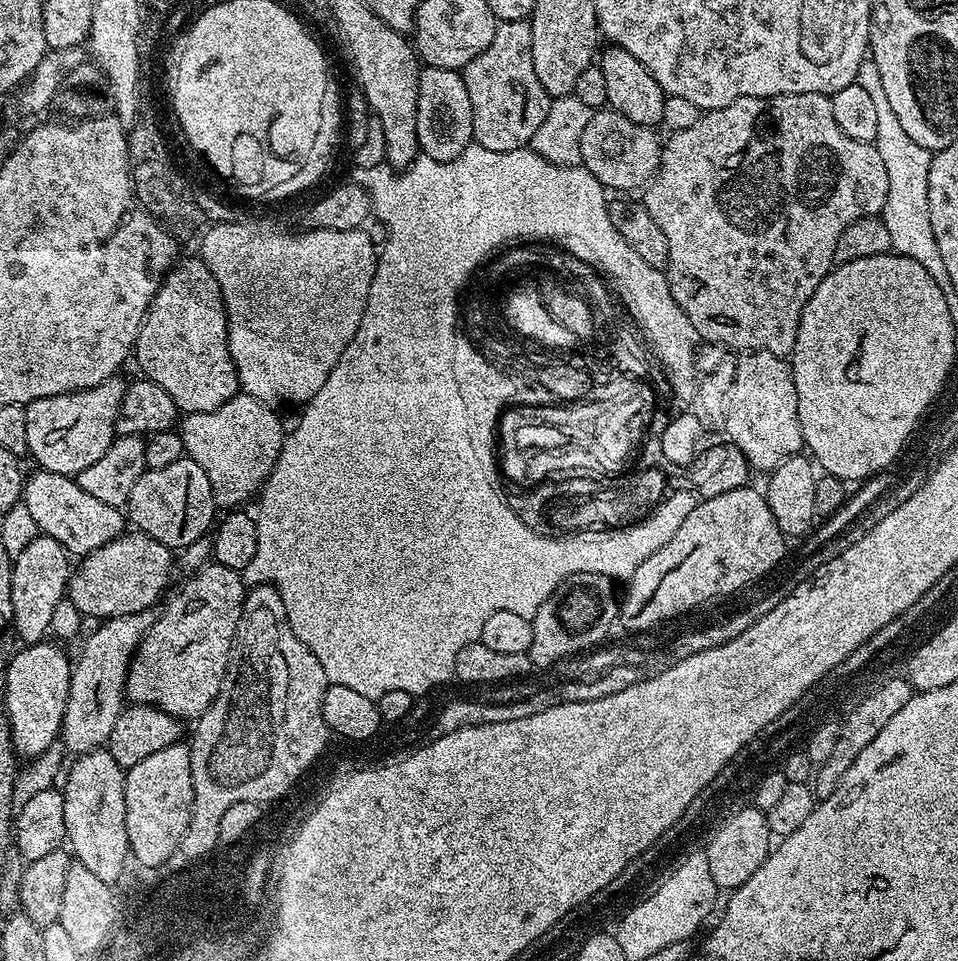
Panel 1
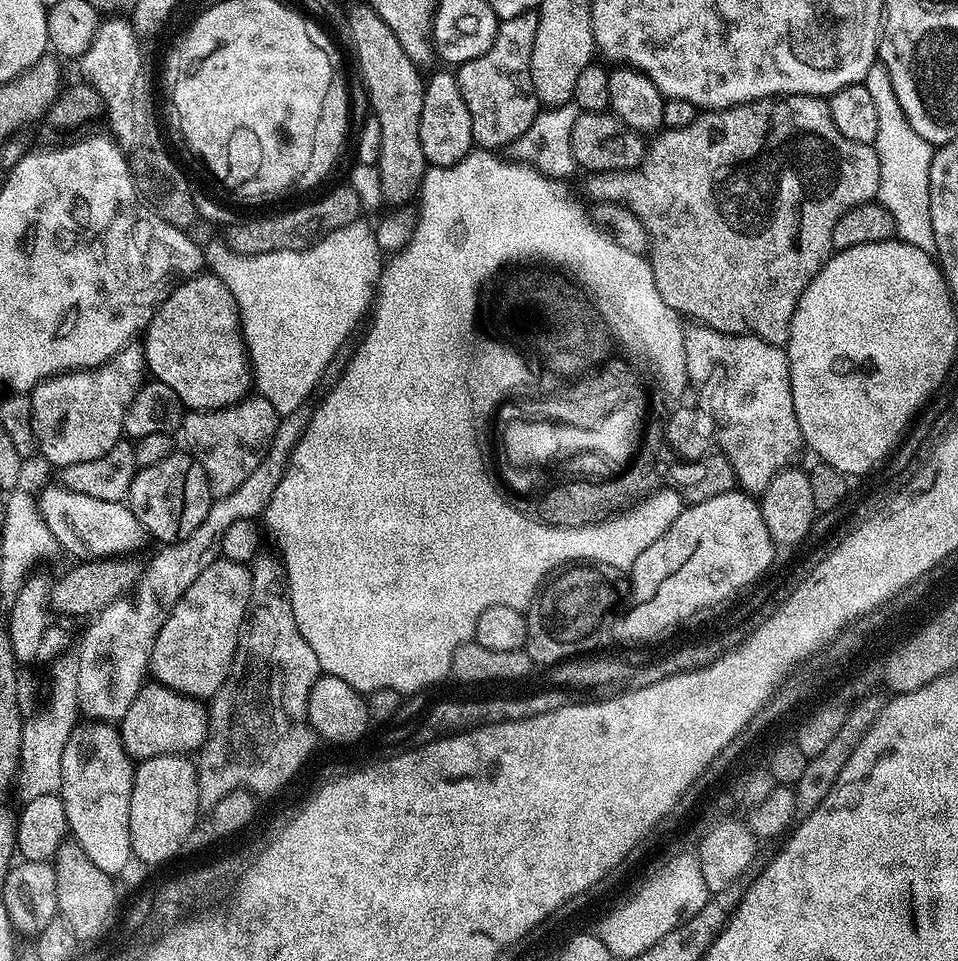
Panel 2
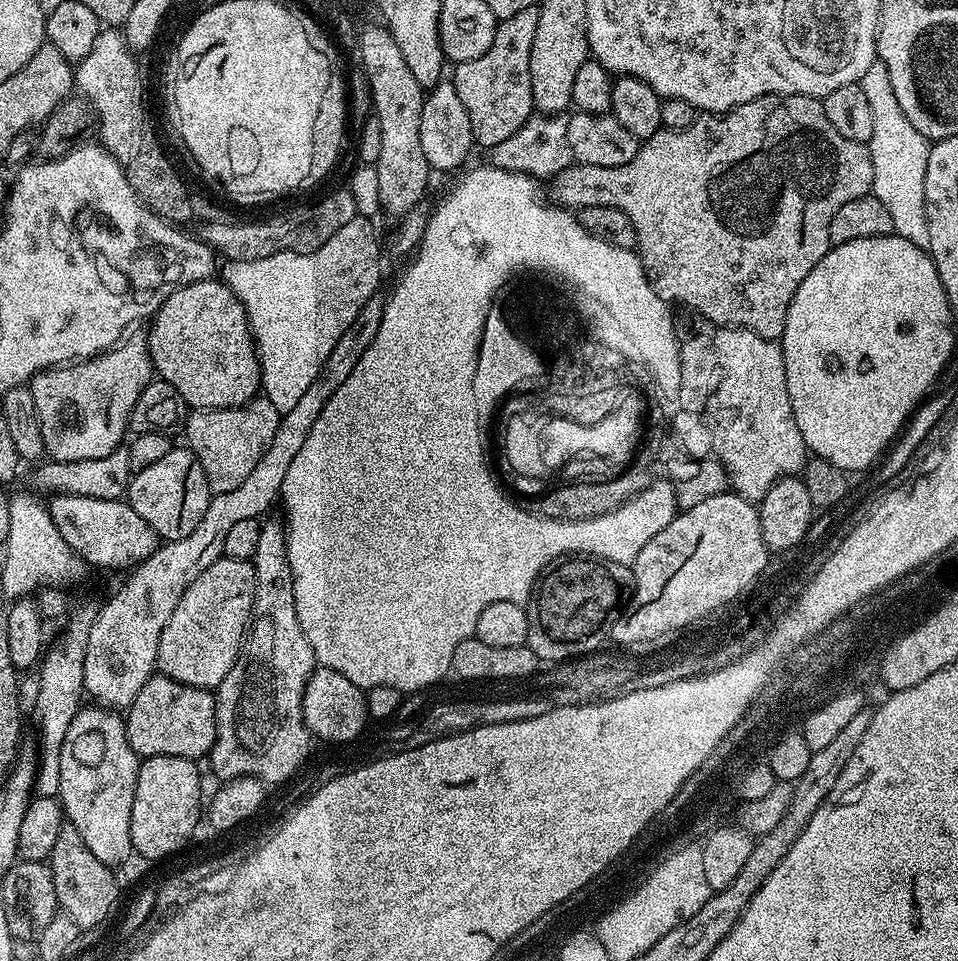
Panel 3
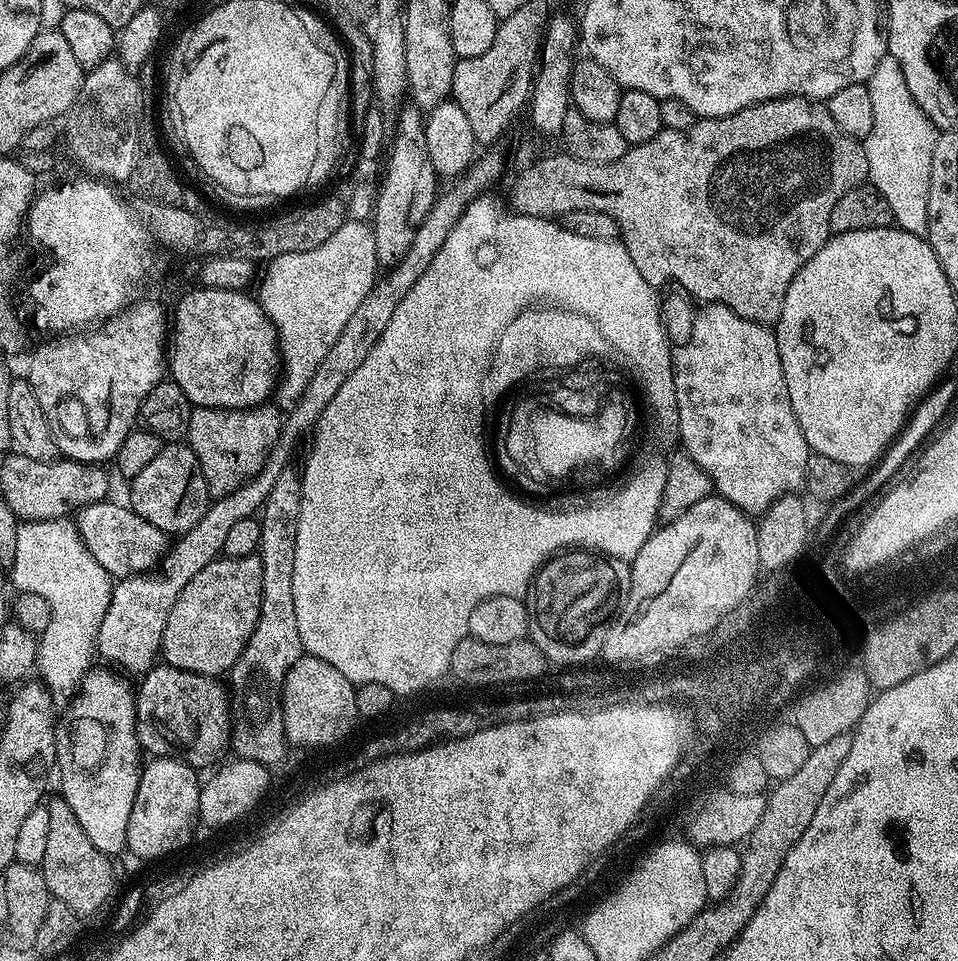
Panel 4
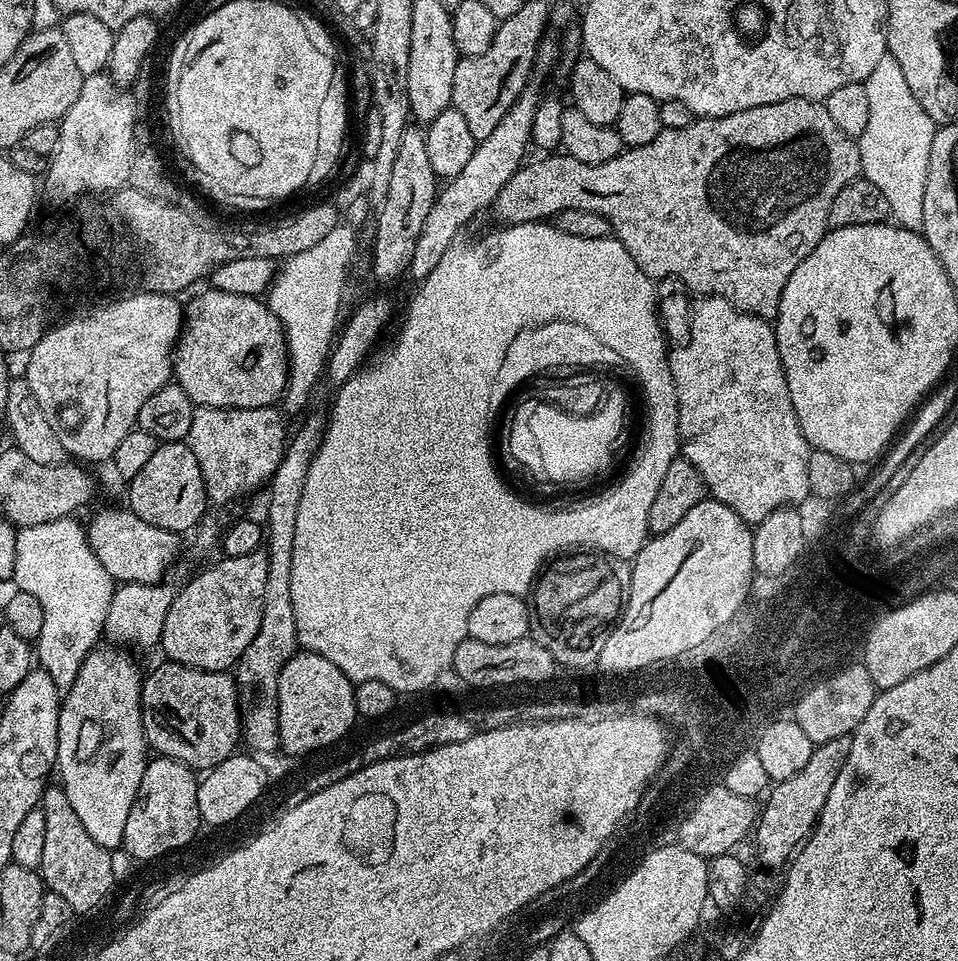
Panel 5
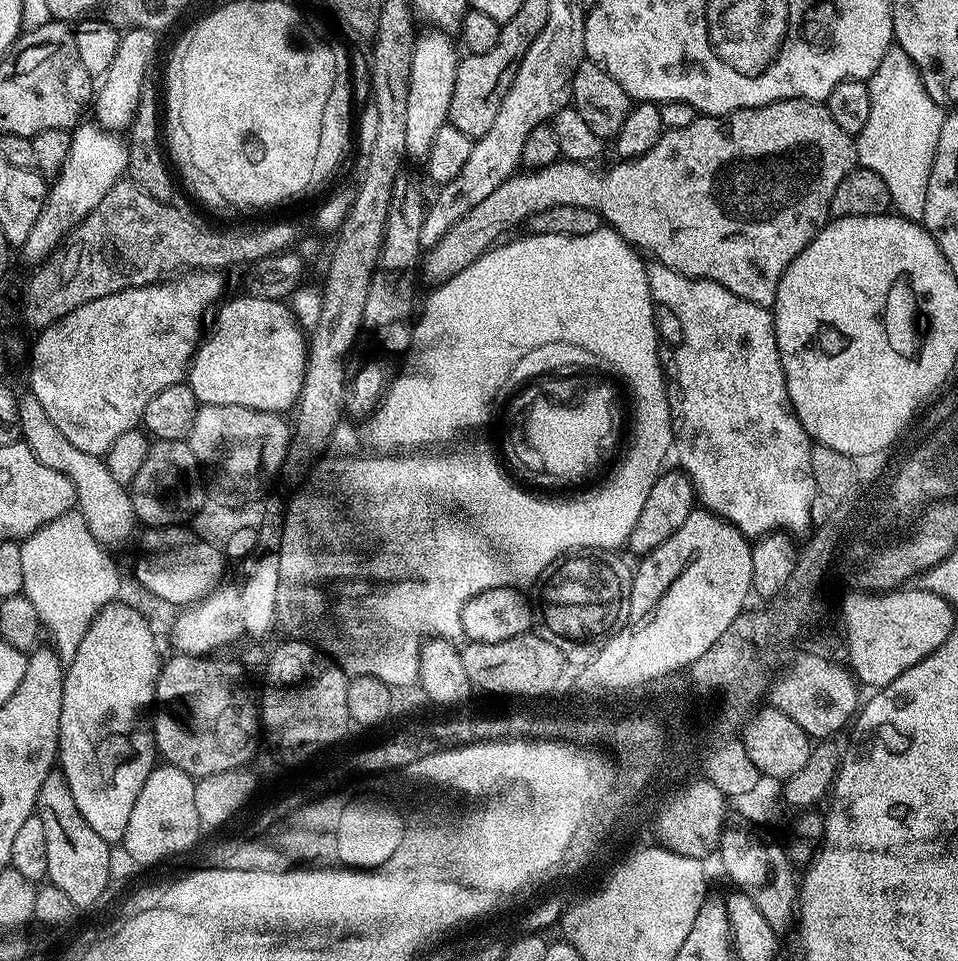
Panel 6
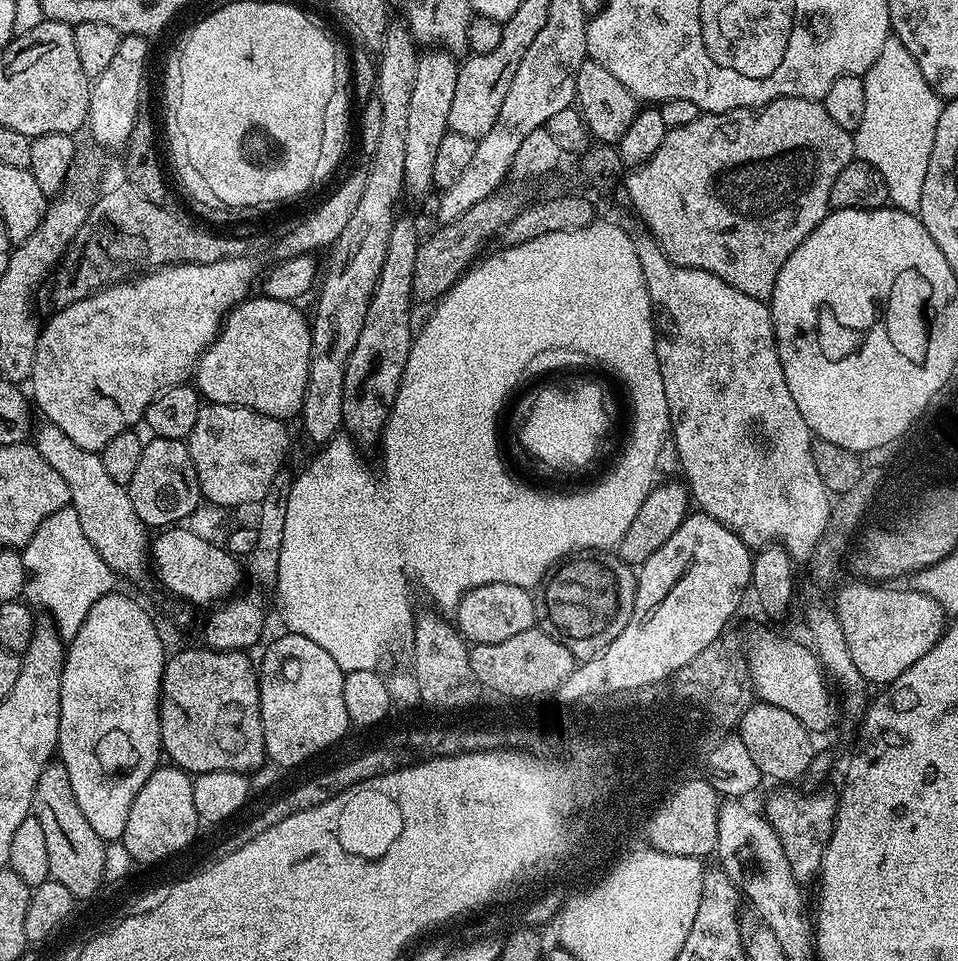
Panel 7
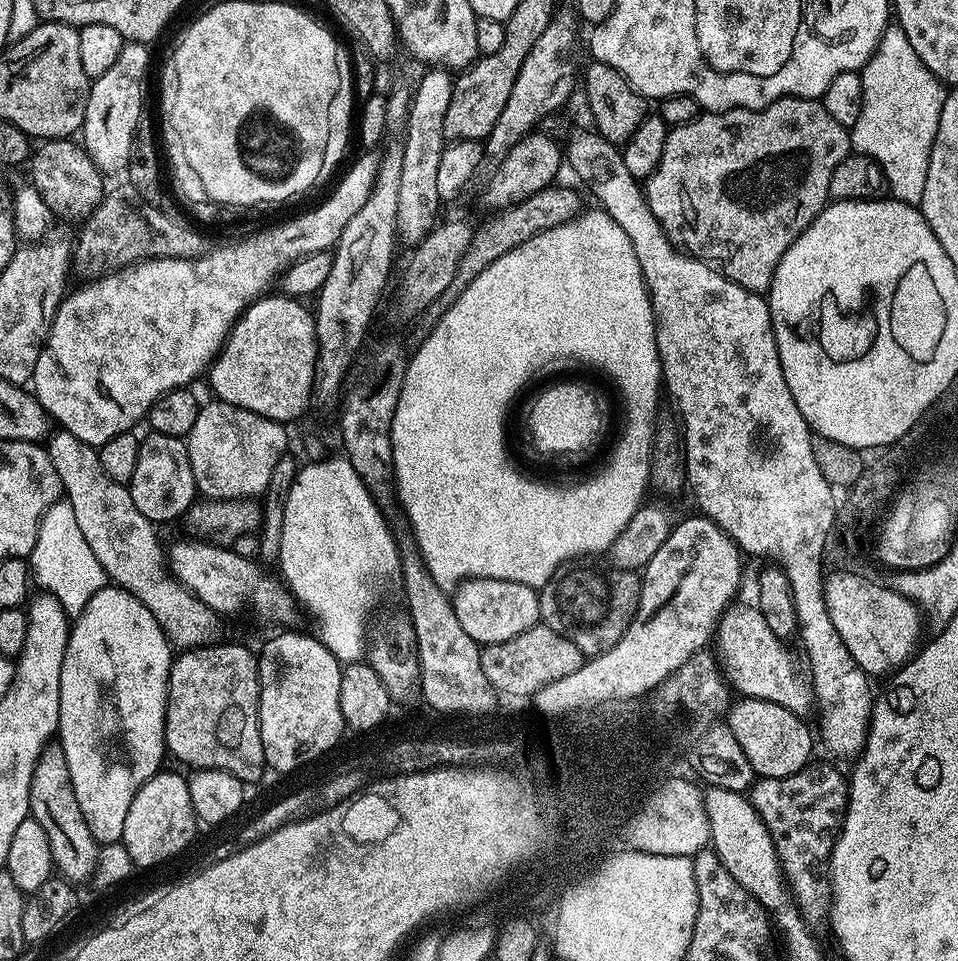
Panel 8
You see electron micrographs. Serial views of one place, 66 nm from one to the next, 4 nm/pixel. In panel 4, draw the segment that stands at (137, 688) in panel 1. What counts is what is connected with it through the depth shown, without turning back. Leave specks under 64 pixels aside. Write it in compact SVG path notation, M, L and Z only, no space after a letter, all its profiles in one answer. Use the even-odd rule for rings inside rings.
M221 555L210 562L208 570L198 570L182 594L178 594L178 602L174 602L174 610L170 610L170 618L166 618L166 630L160 643L163 663L171 668L186 670L203 676L217 678L231 673L238 654L246 646L250 634L256 625L255 614L260 611L262 602L262 562L259 555L233 556ZM228 580L236 584L228 592L228 608L232 612L249 612L249 616L212 616L212 608L208 605L208 592L224 592L228 588Z

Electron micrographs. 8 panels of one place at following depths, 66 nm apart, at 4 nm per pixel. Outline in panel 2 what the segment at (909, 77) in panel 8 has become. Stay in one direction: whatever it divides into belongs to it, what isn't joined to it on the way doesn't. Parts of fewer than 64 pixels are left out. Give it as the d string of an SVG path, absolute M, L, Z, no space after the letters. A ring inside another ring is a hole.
M879 62L872 64L862 81L870 90L870 99L878 114L878 138L875 142L878 154L878 174L880 175L880 195L878 202L894 218L896 236L918 250L935 253L934 226L930 226L930 162L934 146L910 126L910 118L902 114L898 98L890 82L886 66Z

